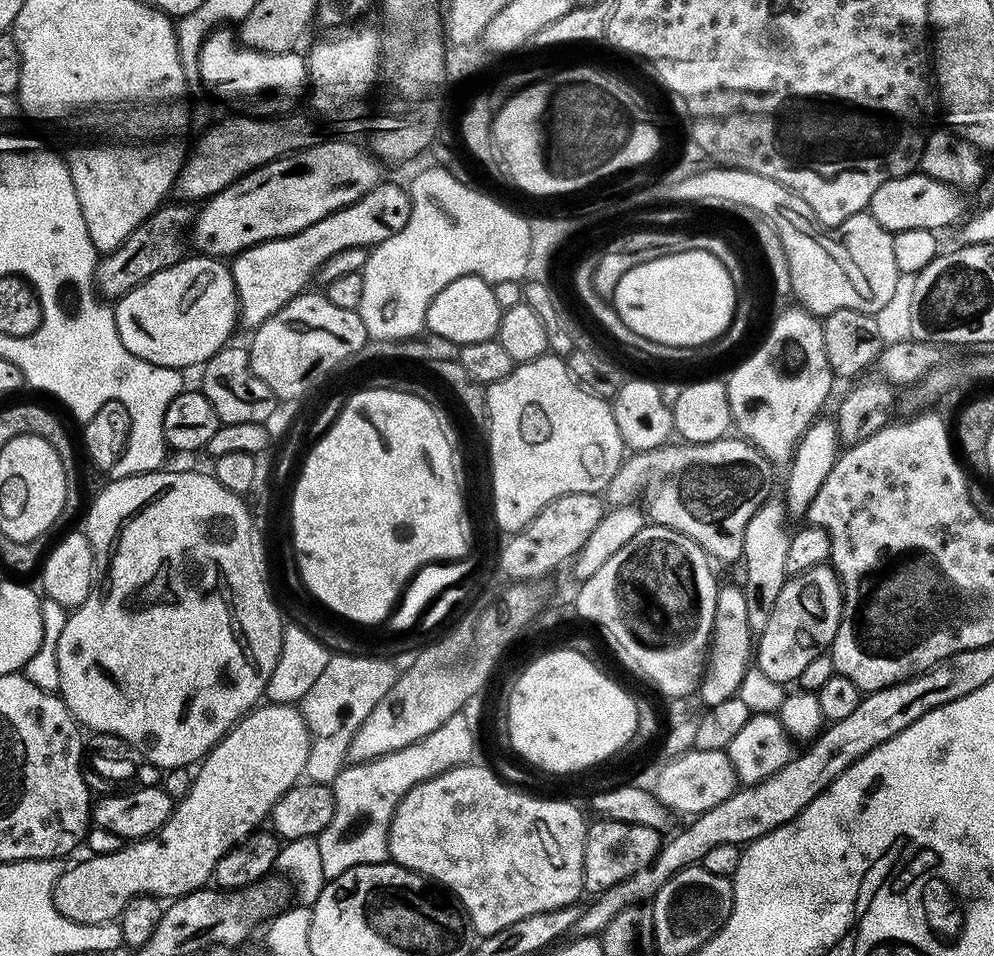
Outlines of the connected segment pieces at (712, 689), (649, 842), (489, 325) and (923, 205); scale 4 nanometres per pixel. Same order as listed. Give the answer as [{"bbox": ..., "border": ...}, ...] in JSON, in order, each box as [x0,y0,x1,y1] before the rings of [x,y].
[{"bbox":[698,587,754,709],"border":[[[721,587],[716,593],[716,613],[710,647],[706,653],[706,665],[698,681],[698,697],[705,709],[718,706],[735,697],[742,686],[742,678],[754,660],[754,633],[746,616],[746,598],[743,587]]]},{"bbox":[584,820,662,894],"border":[[[617,820],[593,823],[584,843],[584,886],[592,894],[599,894],[633,876],[646,867],[660,850],[662,836],[655,828],[641,824],[623,824]]]},{"bbox":[422,276,501,346],"border":[[[463,276],[450,282],[446,290],[438,290],[434,302],[422,315],[429,333],[463,346],[493,339],[500,331],[501,311],[493,285],[480,276]]]},{"bbox":[867,174,964,232],"border":[[[923,174],[899,176],[882,182],[882,186],[874,190],[867,211],[872,213],[878,226],[882,226],[887,232],[923,228],[941,230],[940,228],[946,227],[947,224],[955,225],[961,219],[960,211],[963,210],[964,204],[956,192],[959,191],[953,185],[945,184],[943,180],[935,180],[932,176]]]}]

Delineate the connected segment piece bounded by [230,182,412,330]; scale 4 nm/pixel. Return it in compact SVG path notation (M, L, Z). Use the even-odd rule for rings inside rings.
M382 182L374 190L367 192L361 200L356 200L337 212L331 212L326 218L314 222L306 230L293 236L283 236L277 240L267 240L258 246L248 248L245 252L231 257L230 267L236 297L240 300L239 323L255 330L259 324L266 322L282 306L300 295L309 287L312 278L319 273L324 261L348 247L371 249L377 244L394 238L402 226L410 219L412 197L409 189L400 184Z

